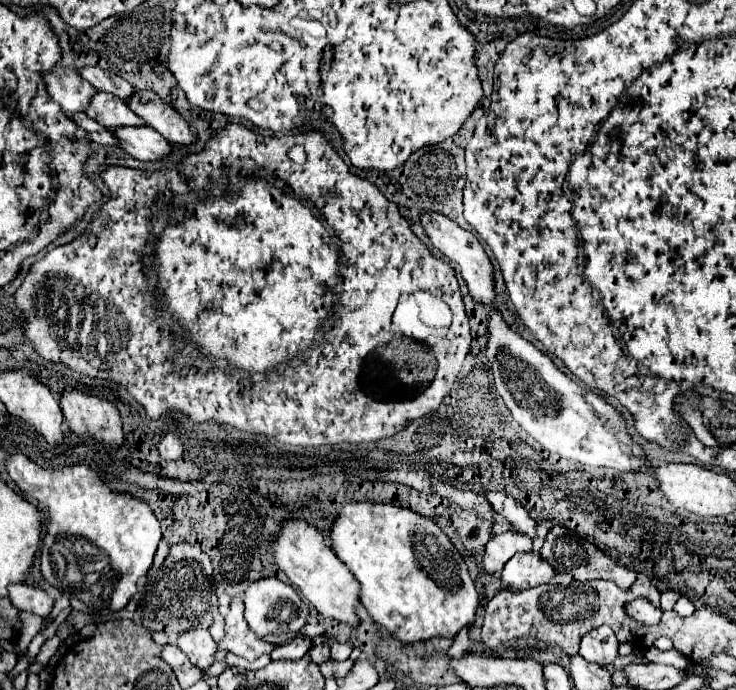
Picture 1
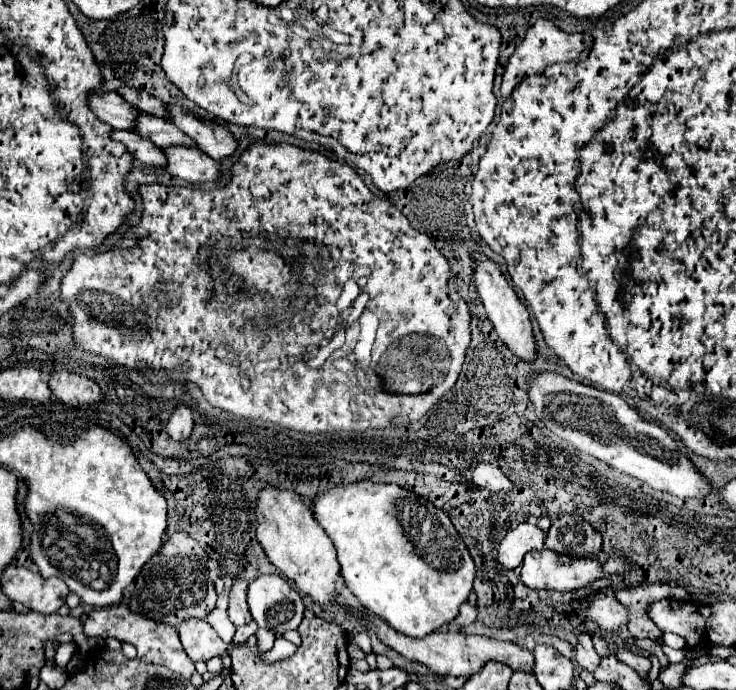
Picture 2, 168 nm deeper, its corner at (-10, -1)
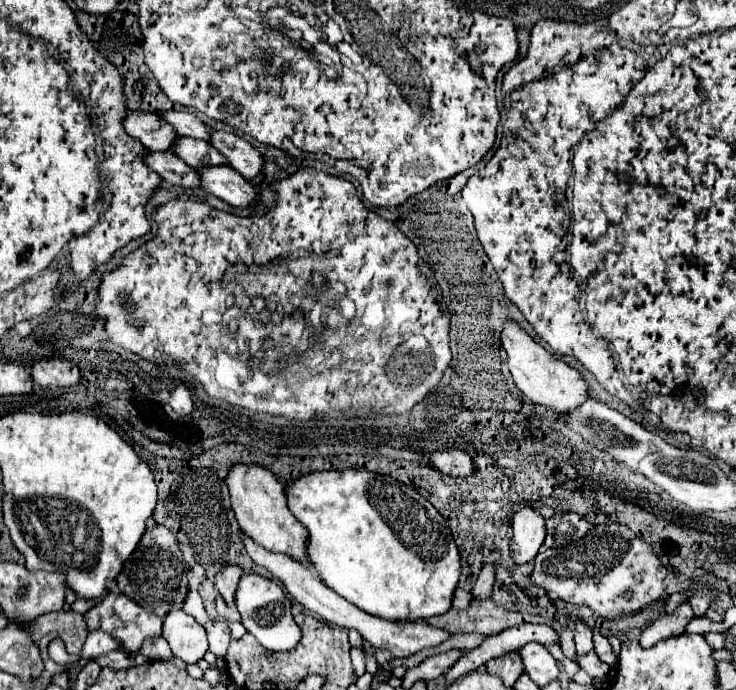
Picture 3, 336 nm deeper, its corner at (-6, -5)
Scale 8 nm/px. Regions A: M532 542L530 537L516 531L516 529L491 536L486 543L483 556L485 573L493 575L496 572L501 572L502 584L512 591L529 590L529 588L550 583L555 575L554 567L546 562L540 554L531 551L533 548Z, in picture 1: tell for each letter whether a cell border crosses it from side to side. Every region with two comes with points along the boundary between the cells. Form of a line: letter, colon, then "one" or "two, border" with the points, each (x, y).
A: two, border (531, 551), (518, 551), (514, 553), (505, 562), (501, 571)

